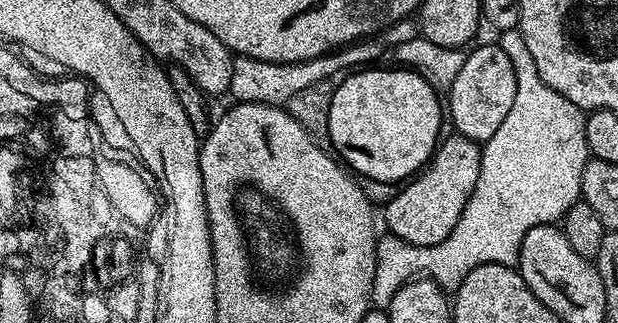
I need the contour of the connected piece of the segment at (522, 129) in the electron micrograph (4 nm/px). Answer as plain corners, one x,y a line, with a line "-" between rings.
521,29
501,31
500,45
508,55
508,60
512,60
512,68
516,68
516,97
512,99
508,116
504,116
504,124
496,128
496,136
489,138
482,146
480,180
476,180
476,188
456,228
452,228
452,232
440,244
408,244
391,233
387,233
386,238
378,238
376,276
372,280
370,293
371,303
375,307
389,307
399,288
419,276
432,279
447,292
454,292
466,279
468,272
472,272
472,268
480,268
484,264
517,267
524,236
528,236
528,232
537,226
557,223
566,215
568,208
572,208
572,204
579,201
582,193
582,173
590,158
588,144
584,140
586,114
579,106
572,104
572,100
560,96
556,88
544,84
540,72
536,72
536,60
532,60
532,52
528,52
528,44
524,44

